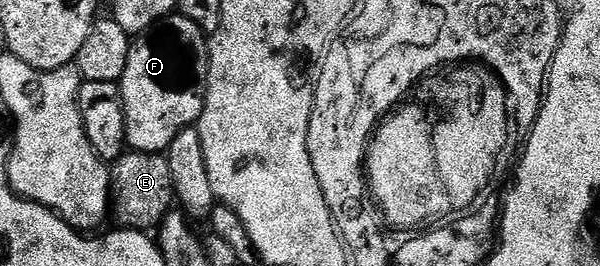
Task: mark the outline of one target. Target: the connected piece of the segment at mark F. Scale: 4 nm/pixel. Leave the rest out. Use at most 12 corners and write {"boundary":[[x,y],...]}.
{"boundary":[[193,21],[132,38],[118,82],[130,150],[198,124],[207,65]]}

